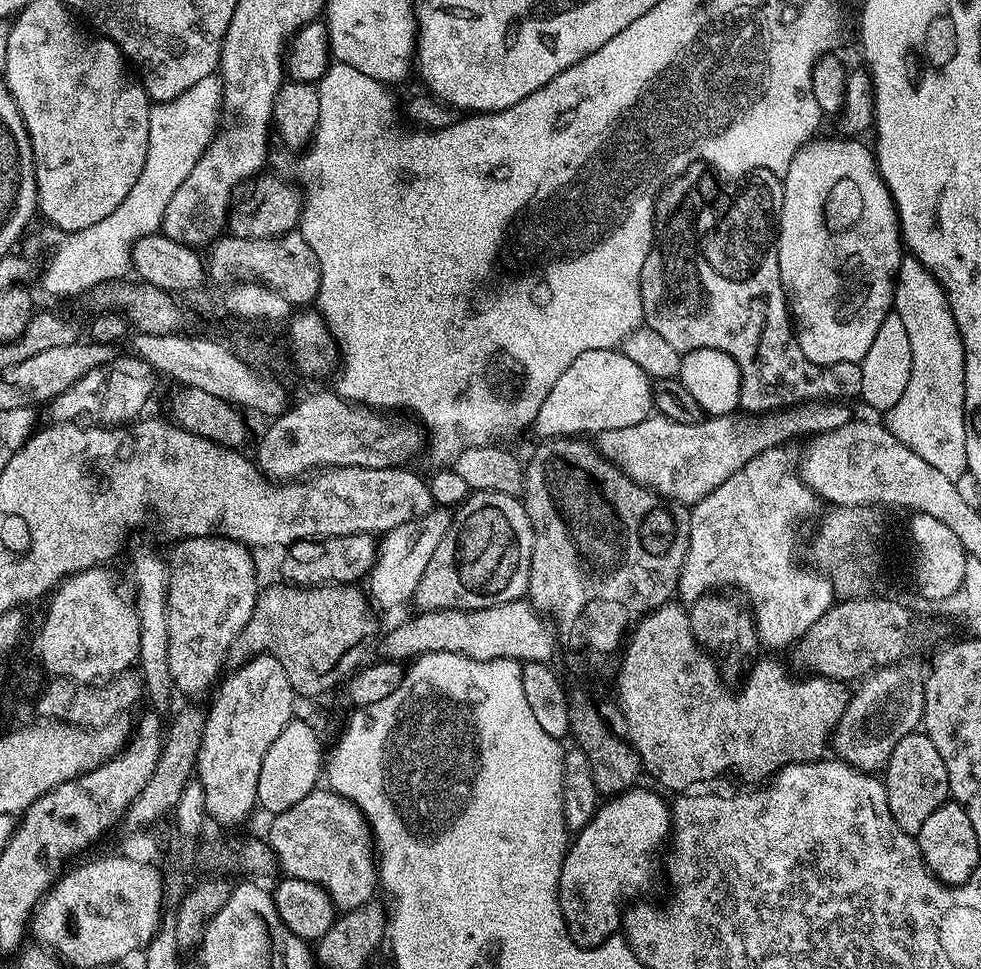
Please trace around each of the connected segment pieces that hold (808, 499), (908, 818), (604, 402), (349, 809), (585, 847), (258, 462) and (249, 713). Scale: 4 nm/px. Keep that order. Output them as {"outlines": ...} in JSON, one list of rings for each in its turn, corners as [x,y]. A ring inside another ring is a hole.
{"outlines":[[[[791,447],[771,448],[750,458],[742,470],[730,474],[718,490],[706,494],[706,498],[699,500],[691,509],[690,546],[682,566],[678,596],[685,605],[691,606],[707,592],[739,590],[752,609],[757,641],[768,648],[791,649],[804,637],[806,630],[810,630],[810,626],[814,626],[814,622],[818,622],[818,618],[832,607],[834,589],[823,571],[796,565],[796,524],[802,523],[815,510],[818,497],[804,485],[797,457],[794,452],[792,456],[788,448]]],[[[920,730],[906,734],[906,738],[894,746],[894,754],[890,754],[882,779],[890,802],[890,814],[894,814],[894,822],[898,822],[904,832],[920,832],[922,822],[926,822],[926,818],[930,818],[930,814],[934,814],[934,810],[938,810],[950,796],[946,762],[942,762],[938,746],[934,746],[934,742]]],[[[617,349],[588,350],[574,358],[565,373],[558,378],[542,402],[542,407],[533,420],[532,430],[540,438],[586,436],[589,435],[588,432],[599,434],[606,430],[626,429],[637,425],[651,415],[652,411],[651,379],[640,366],[635,365],[630,358],[624,356],[623,351]]],[[[317,790],[306,794],[290,810],[275,813],[271,820],[266,843],[272,847],[279,871],[285,877],[304,879],[324,888],[340,910],[361,907],[376,896],[374,837],[364,815],[349,800],[331,790]]],[[[637,786],[637,787],[634,787],[634,788],[627,788],[627,790],[626,790],[626,791],[625,791],[625,792],[620,792],[620,793],[618,793],[618,794],[617,794],[617,795],[616,795],[616,796],[609,796],[609,797],[607,797],[607,799],[605,799],[605,800],[604,800],[604,801],[603,801],[603,803],[601,803],[601,804],[600,804],[600,805],[599,805],[599,807],[597,807],[597,810],[596,810],[596,813],[595,813],[595,814],[593,814],[593,815],[592,815],[592,817],[591,817],[591,818],[590,818],[590,822],[589,822],[589,823],[588,823],[588,825],[587,825],[587,826],[586,826],[586,827],[584,827],[584,828],[583,828],[583,829],[582,829],[582,830],[581,830],[581,832],[578,832],[578,833],[575,833],[575,835],[573,835],[573,836],[572,836],[572,837],[571,837],[571,840],[570,840],[570,843],[569,843],[569,845],[568,845],[568,850],[567,850],[567,852],[565,852],[565,853],[564,853],[564,861],[563,861],[563,862],[562,862],[562,866],[561,866],[561,867],[560,867],[560,909],[561,909],[561,910],[562,910],[562,914],[563,914],[563,915],[564,915],[564,921],[565,921],[565,922],[566,922],[566,926],[567,926],[567,927],[568,927],[568,937],[569,937],[569,938],[570,938],[570,939],[571,939],[571,940],[573,940],[573,941],[574,941],[574,942],[575,942],[575,944],[577,944],[577,946],[578,946],[578,947],[580,947],[580,948],[597,948],[597,946],[599,946],[599,944],[600,944],[600,943],[601,943],[601,942],[603,942],[603,941],[604,941],[604,940],[611,940],[611,939],[612,939],[612,937],[613,937],[613,936],[615,936],[615,935],[617,935],[617,933],[619,933],[619,932],[620,932],[620,931],[621,931],[621,928],[622,928],[622,909],[623,909],[623,908],[624,908],[624,907],[625,907],[625,904],[624,904],[624,900],[628,900],[628,899],[629,899],[629,900],[628,900],[628,901],[631,901],[631,900],[632,900],[632,899],[633,899],[633,897],[632,897],[632,898],[631,898],[631,896],[632,896],[632,895],[634,895],[634,894],[635,894],[635,892],[636,892],[636,888],[637,888],[637,890],[638,890],[638,891],[640,891],[640,892],[644,892],[644,891],[646,891],[646,890],[647,890],[647,888],[648,888],[648,887],[650,887],[650,886],[651,886],[651,884],[652,884],[652,879],[654,879],[654,878],[655,878],[655,876],[656,876],[656,859],[658,859],[658,858],[659,858],[659,856],[660,856],[660,847],[662,847],[662,846],[663,846],[663,844],[664,844],[664,847],[665,847],[665,845],[667,845],[667,844],[668,844],[668,843],[669,843],[669,840],[670,840],[670,837],[671,837],[671,835],[672,835],[672,810],[671,810],[671,807],[670,807],[670,804],[669,804],[669,801],[667,801],[667,802],[666,802],[666,801],[664,801],[664,800],[663,800],[663,798],[662,798],[662,797],[660,797],[660,796],[659,796],[659,794],[660,794],[660,795],[661,795],[661,793],[660,793],[660,792],[659,792],[659,791],[656,791],[656,792],[647,792],[647,790],[646,790],[646,789],[644,789],[644,788],[643,788],[643,786]],[[627,864],[629,864],[629,866],[630,866],[630,867],[632,867],[632,868],[633,868],[633,872],[632,872],[632,876],[633,876],[633,878],[634,878],[634,879],[636,879],[636,888],[635,888],[635,886],[634,886],[634,885],[632,885],[632,880],[631,880],[631,878],[630,878],[630,877],[628,877],[628,872],[627,872],[627,870],[626,870],[626,869],[624,869],[624,867],[626,867],[626,866],[627,866]]],[[[335,391],[312,392],[309,396],[302,397],[296,405],[293,403],[269,423],[272,425],[265,430],[264,437],[256,448],[254,463],[273,482],[296,482],[317,470],[329,468],[345,468],[346,466],[395,468],[407,465],[408,459],[416,455],[420,447],[422,449],[425,447],[425,433],[419,423],[403,424],[400,420],[387,420],[384,416],[387,415],[354,404],[351,400],[344,400],[337,396]]],[[[254,656],[226,676],[219,681],[208,712],[206,708],[194,776],[206,794],[207,819],[240,824],[257,807],[258,770],[266,750],[294,718],[294,693],[282,662],[273,656]]]]}

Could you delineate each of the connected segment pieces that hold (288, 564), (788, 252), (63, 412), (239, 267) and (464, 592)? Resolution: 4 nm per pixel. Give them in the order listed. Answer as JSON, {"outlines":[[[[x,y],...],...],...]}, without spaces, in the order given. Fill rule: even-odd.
{"outlines":[[[[366,534],[331,536],[325,540],[300,540],[296,544],[287,545],[285,552],[288,553],[280,560],[279,579],[297,586],[355,585],[363,581],[371,571],[377,547],[377,537]]],[[[813,138],[807,144],[802,145],[798,150],[798,154],[794,154],[794,162],[790,162],[790,166],[786,170],[786,174],[782,177],[784,185],[784,197],[782,198],[782,210],[778,227],[776,229],[776,253],[778,254],[778,274],[782,278],[782,286],[784,287],[784,297],[788,300],[788,310],[792,317],[792,327],[796,333],[796,341],[802,350],[802,354],[806,354],[806,358],[815,364],[823,364],[831,366],[833,364],[859,364],[862,358],[866,358],[866,350],[870,350],[870,345],[874,343],[874,334],[878,334],[878,326],[882,326],[882,318],[886,318],[888,312],[893,311],[892,294],[896,291],[896,271],[900,269],[900,261],[902,259],[902,241],[900,239],[900,220],[896,217],[896,207],[892,201],[892,195],[888,192],[888,187],[882,182],[880,172],[876,168],[876,158],[871,147],[868,148],[863,144],[860,138],[839,138],[840,140],[820,140],[821,138]]],[[[117,355],[110,363],[78,378],[70,390],[55,396],[50,402],[51,419],[59,425],[80,421],[88,426],[127,426],[145,415],[144,407],[156,392],[156,379],[157,371],[137,356]]],[[[293,230],[261,240],[247,240],[231,234],[221,234],[207,245],[206,276],[213,285],[231,285],[241,278],[265,284],[270,290],[282,294],[286,302],[294,306],[308,306],[316,299],[320,289],[320,271],[314,250],[306,246],[306,238],[302,238],[299,230]]],[[[473,491],[455,509],[452,525],[416,586],[414,604],[426,612],[441,612],[447,608],[489,608],[521,599],[528,591],[533,542],[530,518],[517,497]]]]}

